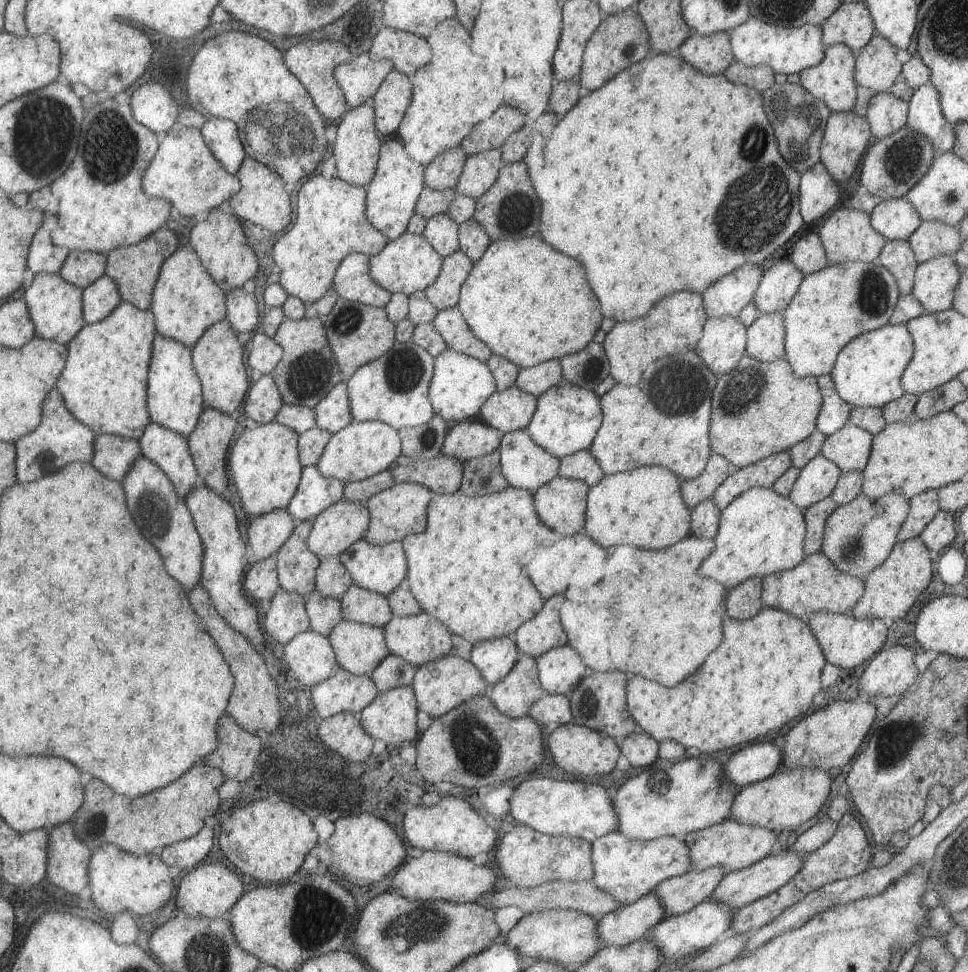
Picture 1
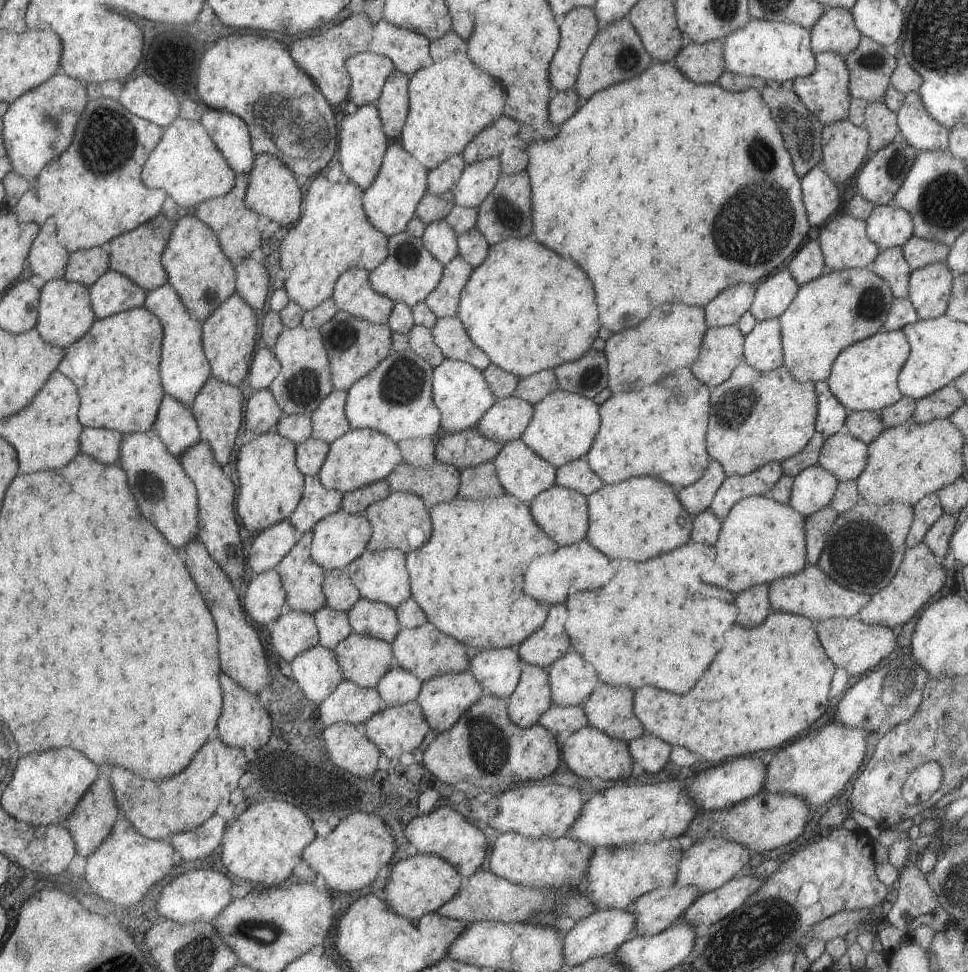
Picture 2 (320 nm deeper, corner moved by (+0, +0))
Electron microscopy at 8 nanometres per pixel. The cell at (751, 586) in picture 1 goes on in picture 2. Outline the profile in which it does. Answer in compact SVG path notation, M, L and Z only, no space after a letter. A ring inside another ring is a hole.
M768 584L752 586L734 595L737 604L737 624L745 628L759 626L772 612L768 603Z

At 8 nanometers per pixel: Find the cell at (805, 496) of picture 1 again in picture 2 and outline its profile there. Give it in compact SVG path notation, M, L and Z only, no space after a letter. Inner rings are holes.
M819 465L804 468L794 476L789 506L804 517L830 504L838 480Z

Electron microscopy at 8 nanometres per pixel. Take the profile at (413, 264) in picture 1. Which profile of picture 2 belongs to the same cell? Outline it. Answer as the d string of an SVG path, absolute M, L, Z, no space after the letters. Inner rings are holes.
M405 231L388 237L387 248L385 260L368 271L370 287L377 294L390 298L394 303L406 304L409 308L424 302L433 287L438 285L444 265L427 252L420 238L412 237Z

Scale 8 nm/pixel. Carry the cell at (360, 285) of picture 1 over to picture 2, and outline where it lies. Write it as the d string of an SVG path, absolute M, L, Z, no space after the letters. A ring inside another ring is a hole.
M355 267L337 277L331 297L338 310L376 325L387 324L394 305L370 287L368 271Z

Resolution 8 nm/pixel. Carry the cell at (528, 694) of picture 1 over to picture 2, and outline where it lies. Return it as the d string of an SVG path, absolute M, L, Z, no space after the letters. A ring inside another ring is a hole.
M529 665L525 667L520 674L515 690L506 698L507 712L510 721L522 729L533 726L538 721L542 712L545 712L549 706L552 705L550 699L550 688L546 670L535 665Z

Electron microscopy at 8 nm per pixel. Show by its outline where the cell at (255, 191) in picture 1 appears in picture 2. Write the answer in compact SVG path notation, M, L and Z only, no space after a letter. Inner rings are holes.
M263 152L257 154L256 164L249 172L250 180L245 196L245 204L253 209L257 214L264 216L267 220L274 220L280 226L297 222L299 218L299 204L301 202L301 192L295 182L293 171L278 159L275 155Z

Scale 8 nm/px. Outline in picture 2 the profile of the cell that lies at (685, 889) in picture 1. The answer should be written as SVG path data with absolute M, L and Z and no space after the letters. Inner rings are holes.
M671 886L655 889L636 898L627 908L634 916L634 932L639 936L651 936L660 933L681 918L682 912L704 891L696 886Z

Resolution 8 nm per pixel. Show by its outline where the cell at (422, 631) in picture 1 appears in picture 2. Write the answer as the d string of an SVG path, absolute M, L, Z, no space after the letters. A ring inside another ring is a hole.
M429 622L412 629L401 627L390 645L392 646L394 664L410 672L421 682L445 673L462 673L469 670L468 657L465 655L467 647L443 634Z

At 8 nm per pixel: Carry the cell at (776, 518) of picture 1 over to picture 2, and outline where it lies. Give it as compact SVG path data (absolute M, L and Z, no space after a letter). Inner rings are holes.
M751 495L738 500L720 521L714 563L701 573L700 579L736 595L752 586L801 572L807 564L804 519L789 505L775 502L769 495Z

